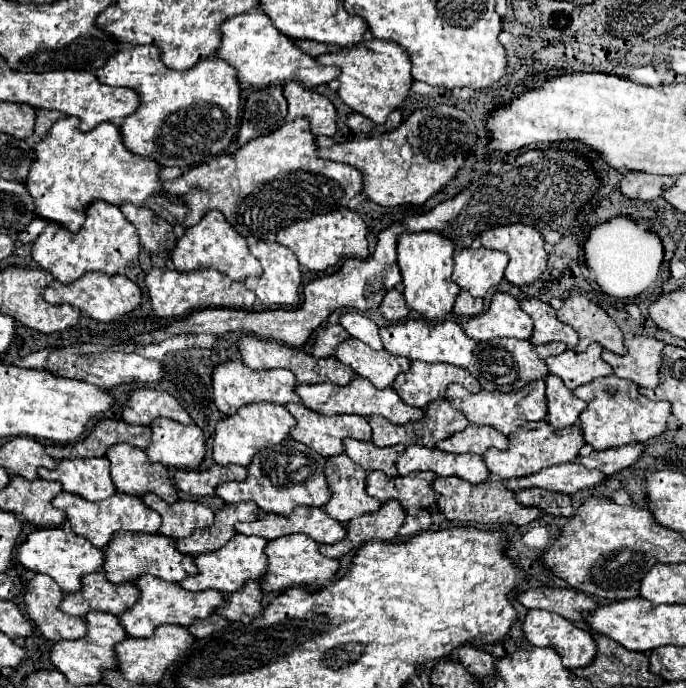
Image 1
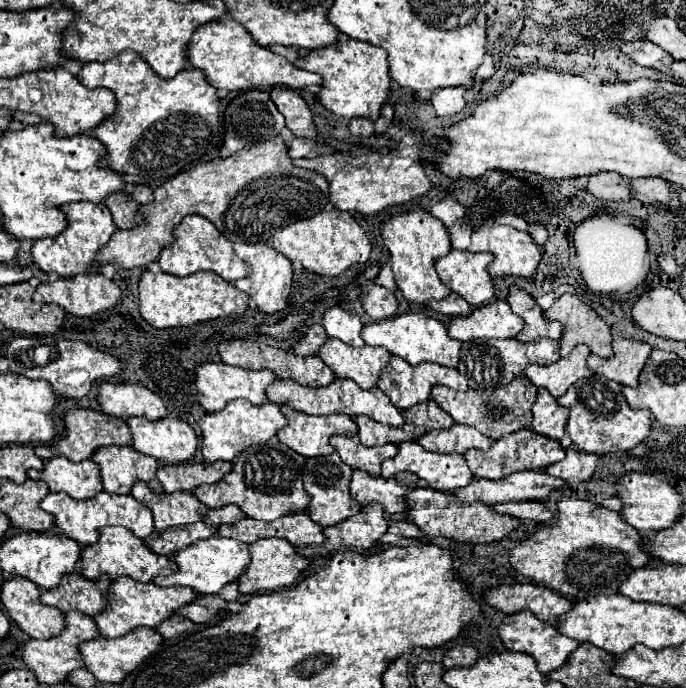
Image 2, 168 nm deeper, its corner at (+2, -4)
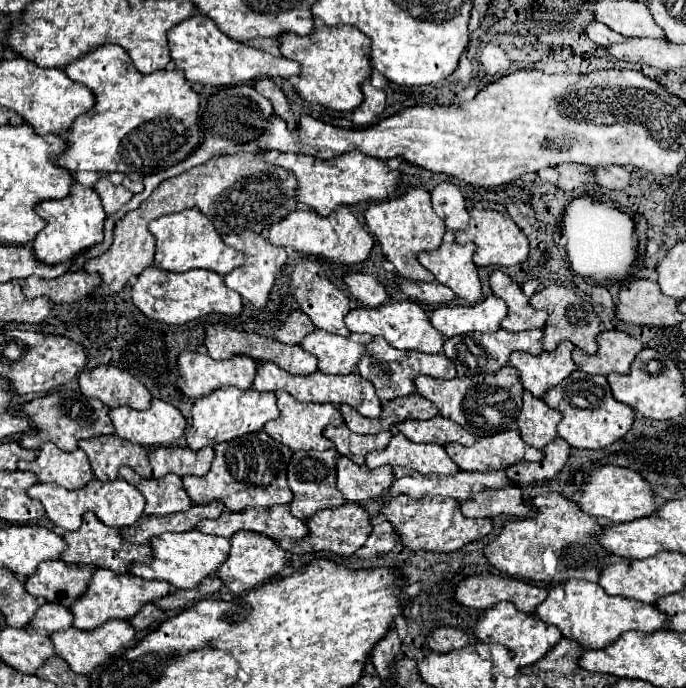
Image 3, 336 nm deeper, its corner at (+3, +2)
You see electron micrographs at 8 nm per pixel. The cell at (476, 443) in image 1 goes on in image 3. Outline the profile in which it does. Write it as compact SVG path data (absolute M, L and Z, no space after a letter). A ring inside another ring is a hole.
M435 416L431 420L405 420L397 424L397 430L405 434L411 442L435 442L435 444L459 442L463 446L475 444L475 436L471 432L463 430L463 426L443 416Z

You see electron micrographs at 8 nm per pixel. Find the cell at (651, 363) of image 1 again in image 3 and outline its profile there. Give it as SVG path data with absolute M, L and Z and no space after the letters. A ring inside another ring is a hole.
M615 330L601 332L597 342L599 342L599 350L593 356L579 348L573 350L575 364L579 366L579 370L587 374L603 374L603 376L609 376L613 372L629 374L629 366L633 358L643 350L641 340Z

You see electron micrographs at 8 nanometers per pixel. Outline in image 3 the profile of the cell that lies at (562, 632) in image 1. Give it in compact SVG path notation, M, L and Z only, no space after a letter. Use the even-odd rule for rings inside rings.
M499 602L487 612L483 612L483 616L479 618L475 626L475 636L485 644L495 642L495 644L503 644L505 648L509 648L519 666L531 666L539 658L543 658L543 654L547 654L547 650L551 650L551 646L555 646L555 642L559 642L561 638L559 628L545 624L537 616L519 612L515 606L511 606L511 602Z

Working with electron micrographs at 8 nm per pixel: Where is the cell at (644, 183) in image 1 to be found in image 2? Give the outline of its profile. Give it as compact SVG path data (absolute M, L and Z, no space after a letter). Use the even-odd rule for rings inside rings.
M598 172L588 176L586 192L590 192L592 196L600 200L630 200L632 198L628 194L628 180L608 172Z

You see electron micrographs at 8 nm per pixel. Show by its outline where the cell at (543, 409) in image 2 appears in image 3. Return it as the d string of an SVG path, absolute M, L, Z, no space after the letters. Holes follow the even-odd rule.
M523 392L523 408L517 418L519 432L529 446L543 448L551 438L557 438L557 422L563 416L549 408L543 398L535 398L531 392Z

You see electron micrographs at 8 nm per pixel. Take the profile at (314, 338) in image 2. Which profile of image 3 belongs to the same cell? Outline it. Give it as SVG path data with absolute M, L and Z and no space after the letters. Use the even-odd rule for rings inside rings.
M297 310L297 312L293 312L293 314L287 318L287 322L275 332L275 338L277 338L279 342L283 342L283 344L301 344L301 340L303 340L307 334L311 334L313 330L315 330L313 322L307 320L307 316L305 316L301 310Z

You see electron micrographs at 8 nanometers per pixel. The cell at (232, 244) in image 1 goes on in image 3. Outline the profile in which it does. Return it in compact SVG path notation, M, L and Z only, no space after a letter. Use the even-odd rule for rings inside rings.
M187 208L171 216L161 216L149 224L149 230L157 240L157 252L155 252L153 266L161 270L187 272L191 268L205 268L205 270L213 270L225 276L231 270L235 270L235 266L243 264L243 254L239 254L237 250L231 250L231 246L227 246L221 240L211 220L203 216L199 208Z

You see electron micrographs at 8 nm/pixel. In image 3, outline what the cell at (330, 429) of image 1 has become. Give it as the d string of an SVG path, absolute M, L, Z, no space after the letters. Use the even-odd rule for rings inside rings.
M277 392L277 406L281 410L281 416L277 420L271 420L265 424L265 432L275 438L277 442L289 446L291 450L327 450L333 448L331 440L323 436L323 430L327 424L341 426L345 424L343 416L333 404L301 404L287 392Z

